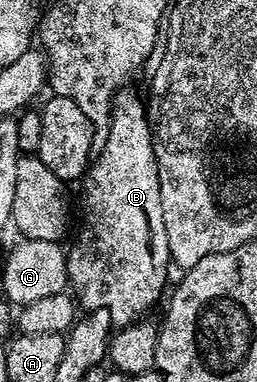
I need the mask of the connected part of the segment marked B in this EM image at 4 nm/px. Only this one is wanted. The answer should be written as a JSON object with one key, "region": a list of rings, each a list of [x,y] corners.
{"region":[[[123,89],[114,96],[114,112],[110,114],[110,128],[104,136],[106,143],[97,152],[96,158],[91,162],[84,178],[81,180],[82,186],[82,228],[78,231],[78,236],[74,239],[74,244],[68,247],[66,257],[66,273],[68,283],[71,288],[78,287],[76,299],[87,312],[107,311],[110,314],[110,322],[115,328],[121,329],[129,326],[130,323],[139,322],[158,303],[158,298],[162,295],[162,290],[166,287],[166,274],[172,271],[172,260],[168,249],[168,233],[164,233],[164,209],[160,205],[160,181],[158,180],[158,162],[154,152],[154,133],[151,120],[148,118],[148,107],[136,92],[131,89]]]}

